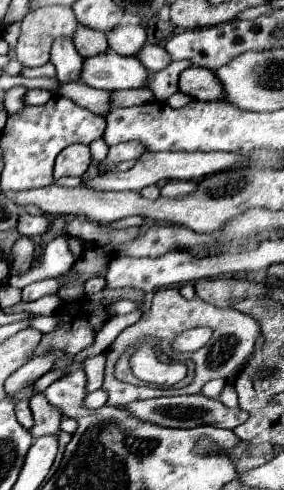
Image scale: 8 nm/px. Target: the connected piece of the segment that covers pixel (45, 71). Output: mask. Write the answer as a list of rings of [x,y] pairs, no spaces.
[[[46,63],[46,65],[42,65],[42,67],[32,67],[32,69],[24,67],[24,69],[20,71],[20,75],[22,75],[22,77],[56,77],[56,69],[54,69],[52,63]]]

